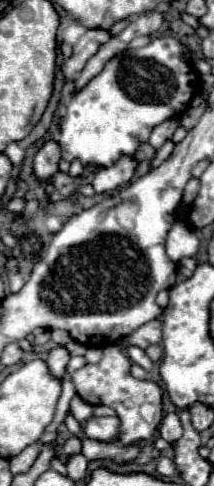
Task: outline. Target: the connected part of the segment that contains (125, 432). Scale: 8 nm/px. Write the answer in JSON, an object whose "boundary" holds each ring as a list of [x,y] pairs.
{"boundary":[[[106,346],[104,356],[98,364],[86,364],[80,370],[72,374],[74,386],[78,396],[88,404],[106,404],[116,410],[122,426],[120,426],[120,438],[122,444],[132,444],[138,440],[152,438],[154,430],[158,428],[162,420],[162,390],[156,382],[150,380],[136,380],[130,374],[132,362],[124,352],[116,346]]]}

